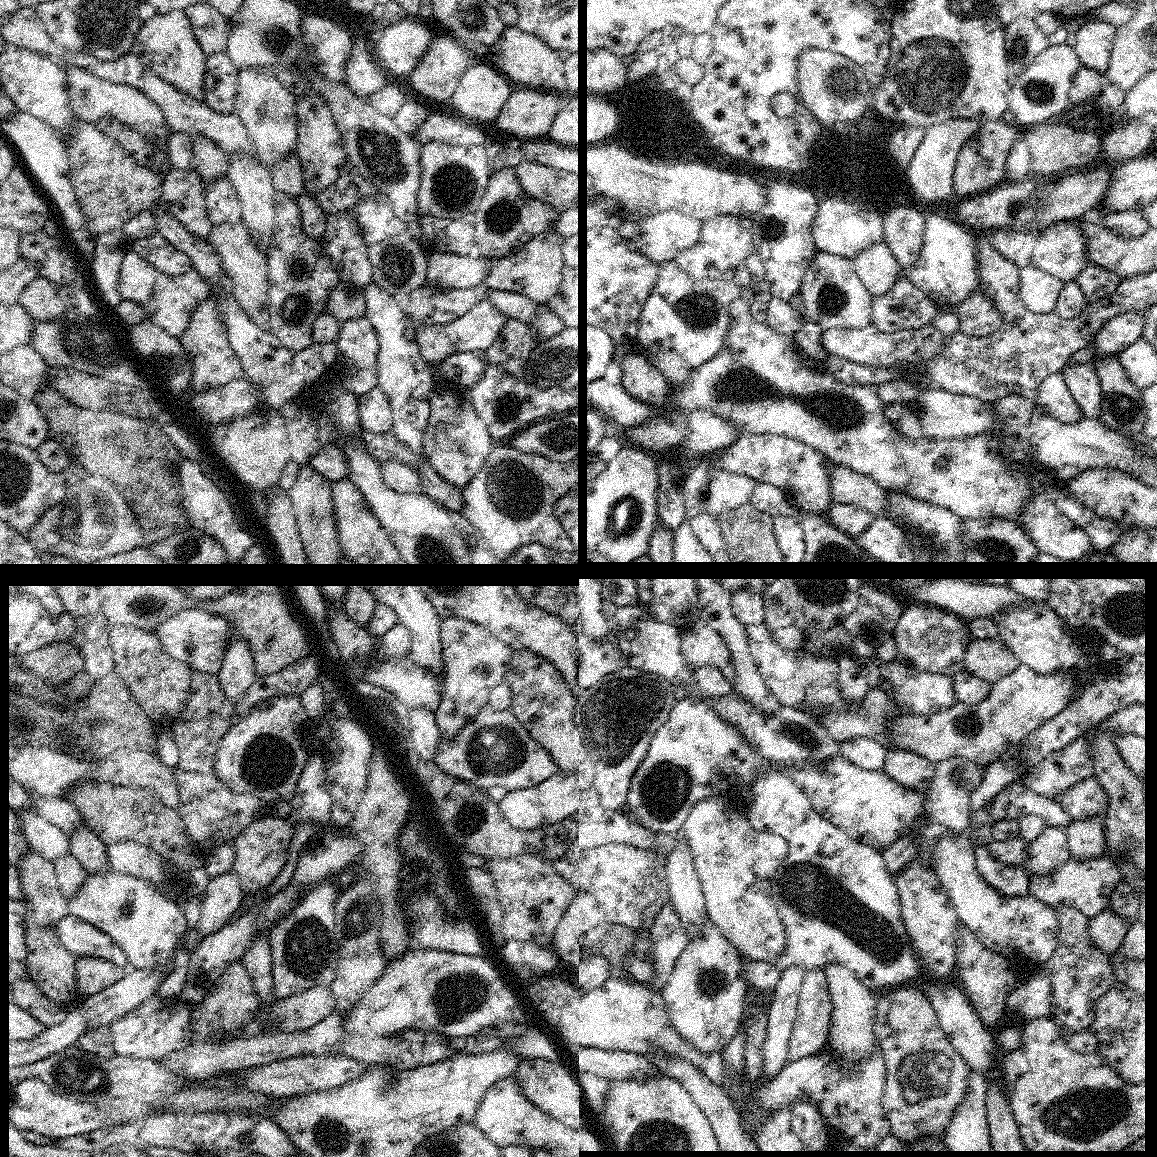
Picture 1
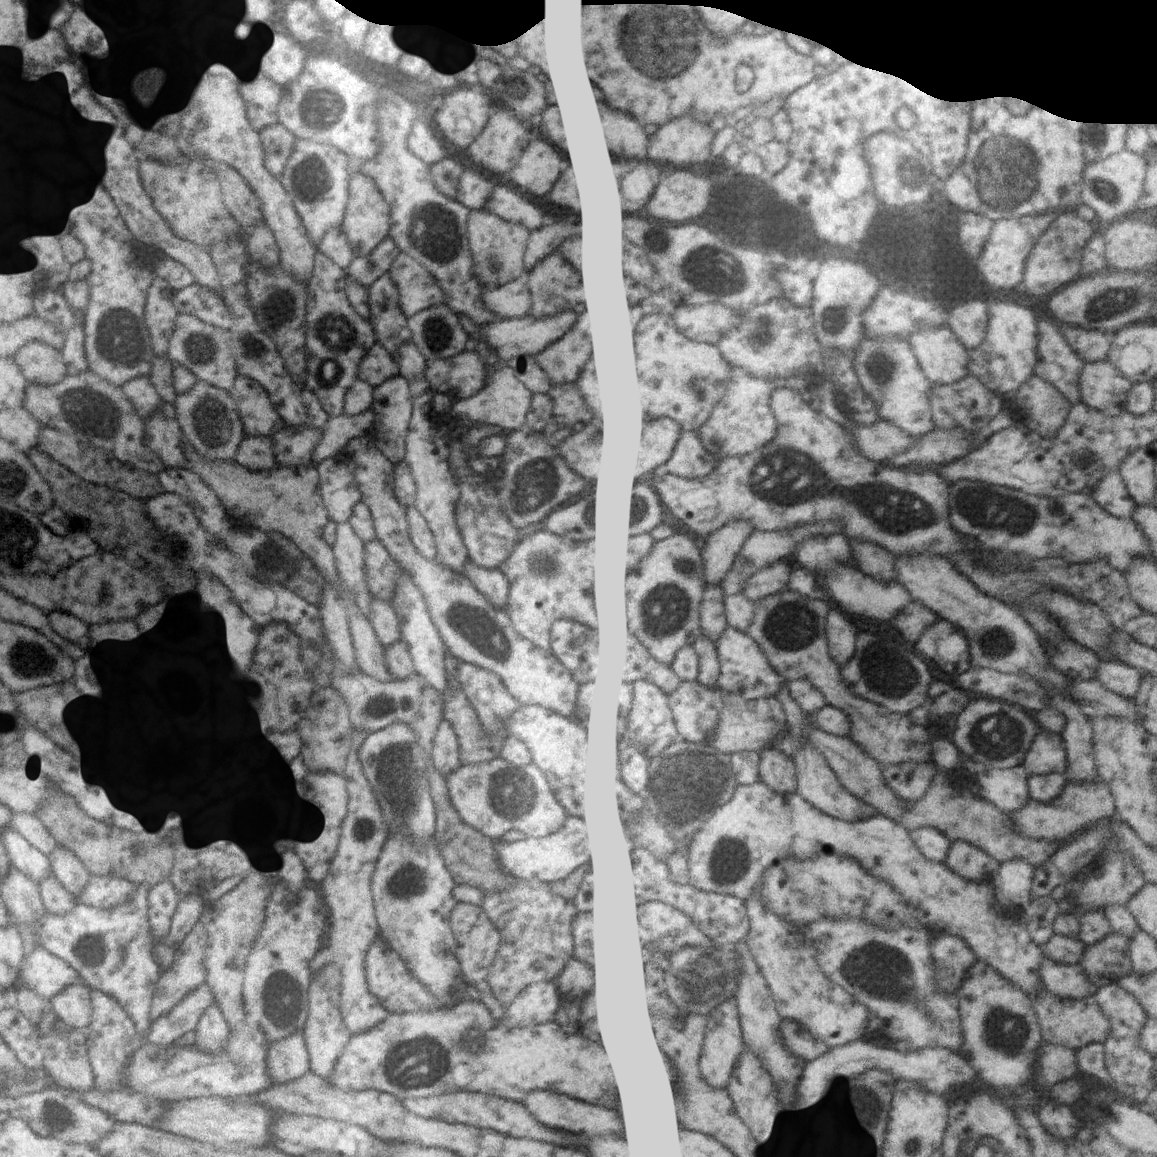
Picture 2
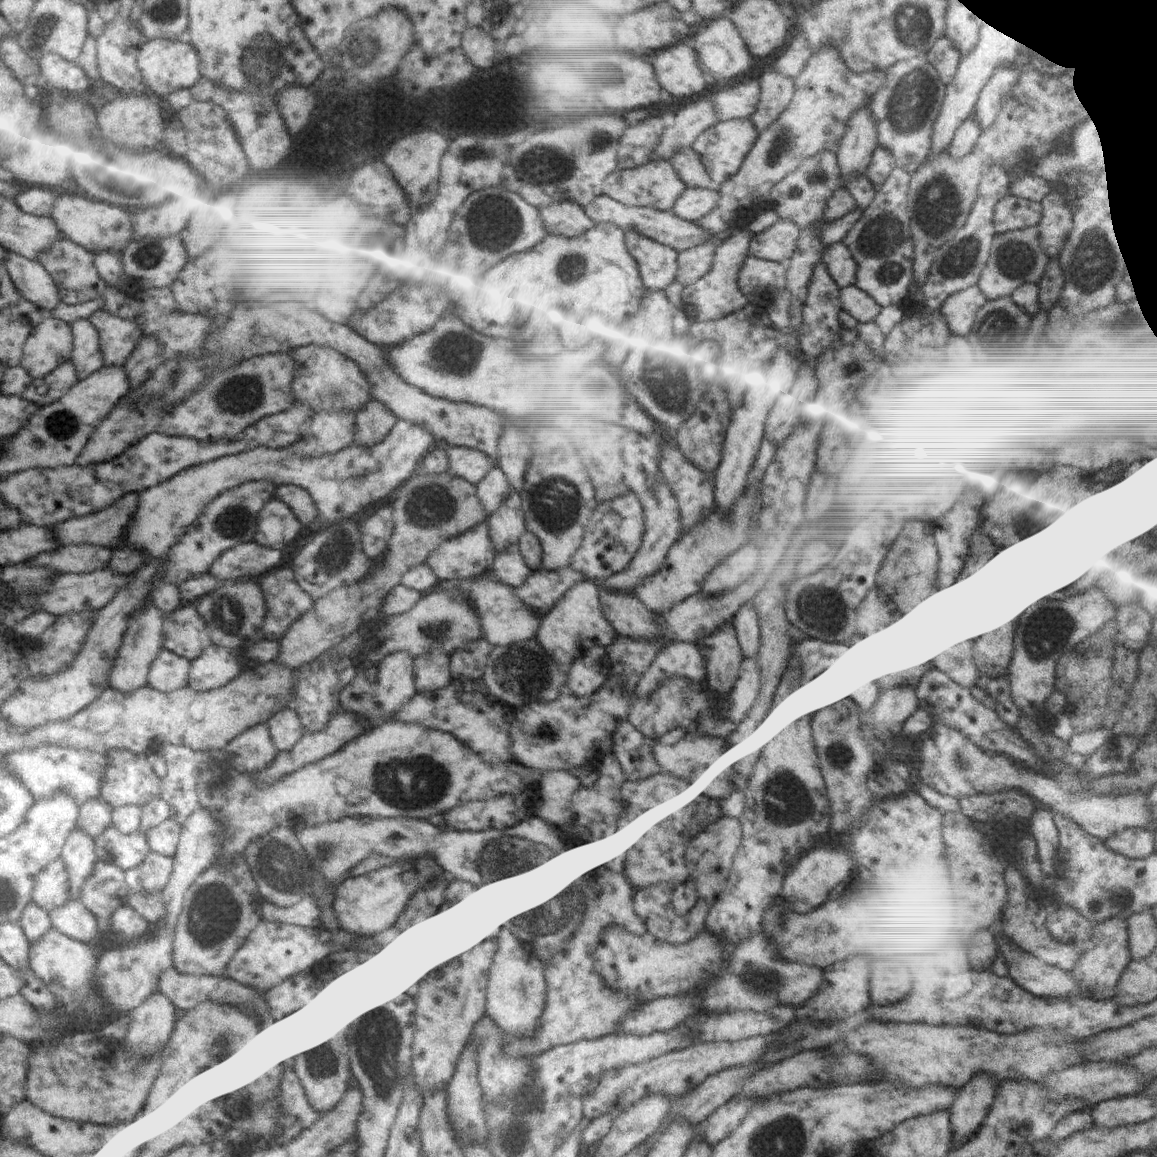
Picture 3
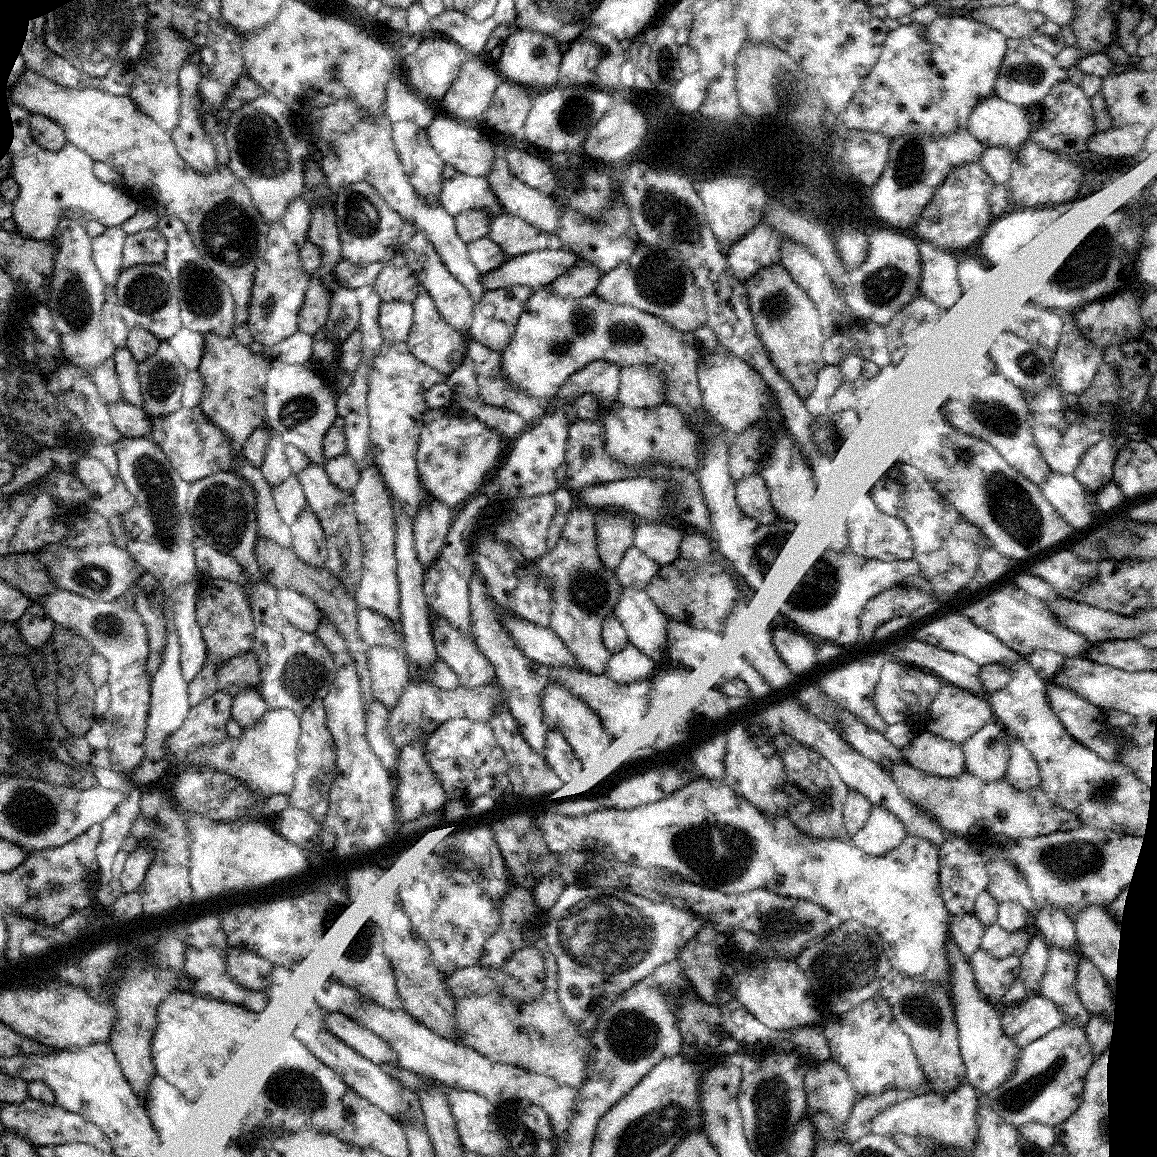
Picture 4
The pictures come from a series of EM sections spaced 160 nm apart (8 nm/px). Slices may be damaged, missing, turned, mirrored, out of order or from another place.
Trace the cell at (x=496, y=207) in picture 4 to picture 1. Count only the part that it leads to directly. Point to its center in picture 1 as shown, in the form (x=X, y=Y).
(x=455, y=177)

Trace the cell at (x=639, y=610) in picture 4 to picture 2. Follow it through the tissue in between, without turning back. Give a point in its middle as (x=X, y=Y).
(x=713, y=621)

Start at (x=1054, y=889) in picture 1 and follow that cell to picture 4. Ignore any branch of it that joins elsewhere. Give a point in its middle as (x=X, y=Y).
(x=1091, y=986)

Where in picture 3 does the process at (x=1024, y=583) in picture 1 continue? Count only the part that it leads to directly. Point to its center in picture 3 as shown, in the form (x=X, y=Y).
(x=81, y=559)

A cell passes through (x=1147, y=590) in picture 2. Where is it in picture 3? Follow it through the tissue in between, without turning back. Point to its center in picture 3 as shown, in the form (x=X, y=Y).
(x=249, y=330)

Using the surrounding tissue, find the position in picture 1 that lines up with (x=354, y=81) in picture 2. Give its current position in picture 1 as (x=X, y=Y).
(x=297, y=12)

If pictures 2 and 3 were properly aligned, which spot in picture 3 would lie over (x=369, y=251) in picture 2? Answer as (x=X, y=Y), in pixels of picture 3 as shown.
(x=850, y=161)

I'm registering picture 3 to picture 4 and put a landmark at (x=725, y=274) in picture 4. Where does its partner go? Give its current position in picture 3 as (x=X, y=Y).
(x=432, y=215)

